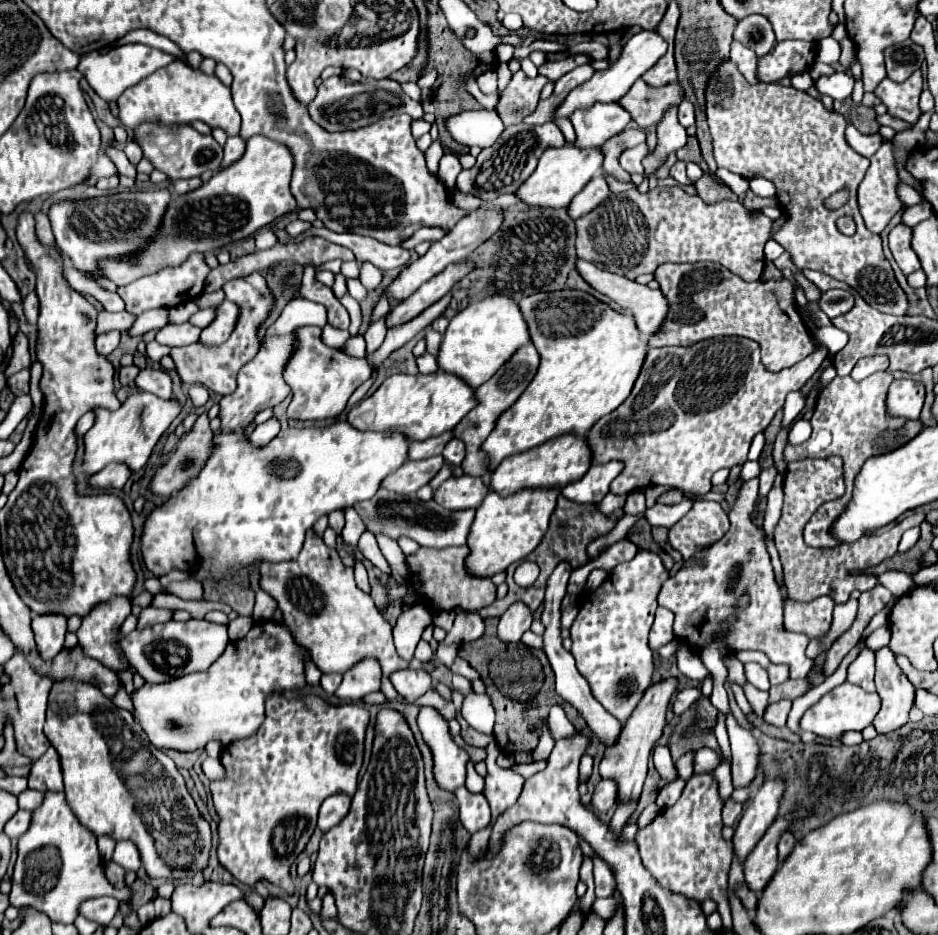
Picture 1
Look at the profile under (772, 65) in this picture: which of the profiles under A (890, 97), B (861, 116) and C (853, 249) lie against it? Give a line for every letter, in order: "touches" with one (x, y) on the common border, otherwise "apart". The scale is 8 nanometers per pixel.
A: apart
B: apart
C: touches (772, 82)

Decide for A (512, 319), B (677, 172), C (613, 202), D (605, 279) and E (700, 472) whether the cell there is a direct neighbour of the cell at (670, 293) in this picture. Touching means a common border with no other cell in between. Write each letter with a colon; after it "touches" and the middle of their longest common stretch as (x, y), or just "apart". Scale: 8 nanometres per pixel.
A: apart
B: apart
C: touches (713, 262)
D: touches (665, 315)
E: touches (742, 337)

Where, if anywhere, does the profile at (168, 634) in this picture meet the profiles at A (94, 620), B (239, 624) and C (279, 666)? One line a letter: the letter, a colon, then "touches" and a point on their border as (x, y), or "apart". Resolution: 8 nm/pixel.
A: touches (122, 650)
B: touches (227, 633)
C: touches (190, 672)

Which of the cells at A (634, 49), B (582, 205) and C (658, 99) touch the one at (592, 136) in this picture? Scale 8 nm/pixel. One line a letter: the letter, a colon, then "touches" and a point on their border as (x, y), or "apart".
A: touches (592, 105)
B: apart
C: touches (625, 109)

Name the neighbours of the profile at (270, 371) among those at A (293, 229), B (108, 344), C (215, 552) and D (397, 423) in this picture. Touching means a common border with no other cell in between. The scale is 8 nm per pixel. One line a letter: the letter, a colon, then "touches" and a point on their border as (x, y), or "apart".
A: apart
B: apart
C: touches (223, 429)
D: apart

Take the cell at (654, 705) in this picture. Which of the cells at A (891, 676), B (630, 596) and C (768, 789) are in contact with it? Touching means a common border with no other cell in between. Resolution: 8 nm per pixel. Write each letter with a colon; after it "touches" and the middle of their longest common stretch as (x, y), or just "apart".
A: apart
B: touches (638, 704)
C: apart

